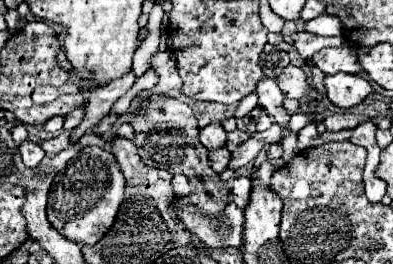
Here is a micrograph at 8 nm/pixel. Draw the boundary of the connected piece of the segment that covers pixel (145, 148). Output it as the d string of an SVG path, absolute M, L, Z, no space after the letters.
M149 94L147 98L135 98L133 102L133 112L125 114L127 122L135 130L135 144L139 150L141 160L147 166L153 168L163 168L169 170L171 174L185 174L191 184L191 194L189 200L191 204L207 218L211 218L217 224L217 232L221 236L227 236L231 228L223 222L223 212L225 206L229 204L229 188L227 184L219 178L217 172L213 172L209 164L209 150L199 144L199 124L193 114L193 110L167 94Z

